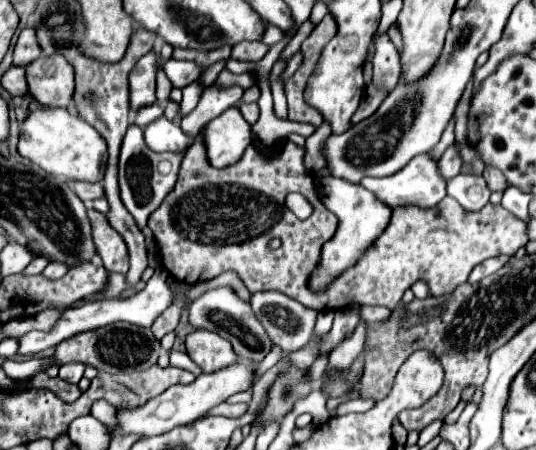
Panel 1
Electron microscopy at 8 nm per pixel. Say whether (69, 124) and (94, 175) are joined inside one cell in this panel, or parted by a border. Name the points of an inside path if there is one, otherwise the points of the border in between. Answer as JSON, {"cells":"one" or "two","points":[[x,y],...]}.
{"cells":"one","points":[[83,150]]}

